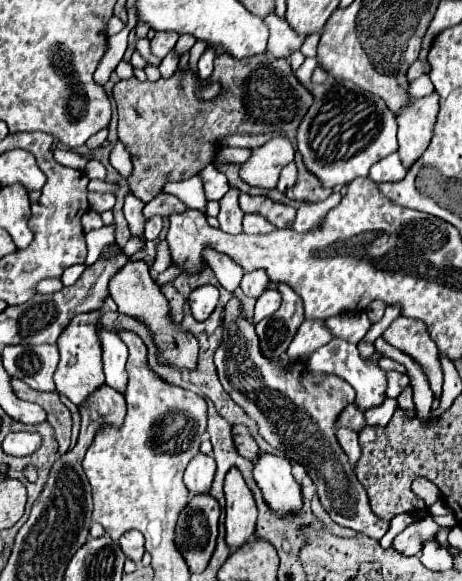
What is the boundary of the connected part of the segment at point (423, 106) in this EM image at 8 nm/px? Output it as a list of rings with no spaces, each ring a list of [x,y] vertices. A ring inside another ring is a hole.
[[[434,92],[422,98],[412,98],[406,106],[400,108],[398,112],[398,144],[400,144],[398,152],[400,152],[404,166],[412,166],[412,162],[420,158],[424,148],[428,148],[428,142],[432,140],[432,126],[436,122],[436,114],[438,114],[438,96]]]

